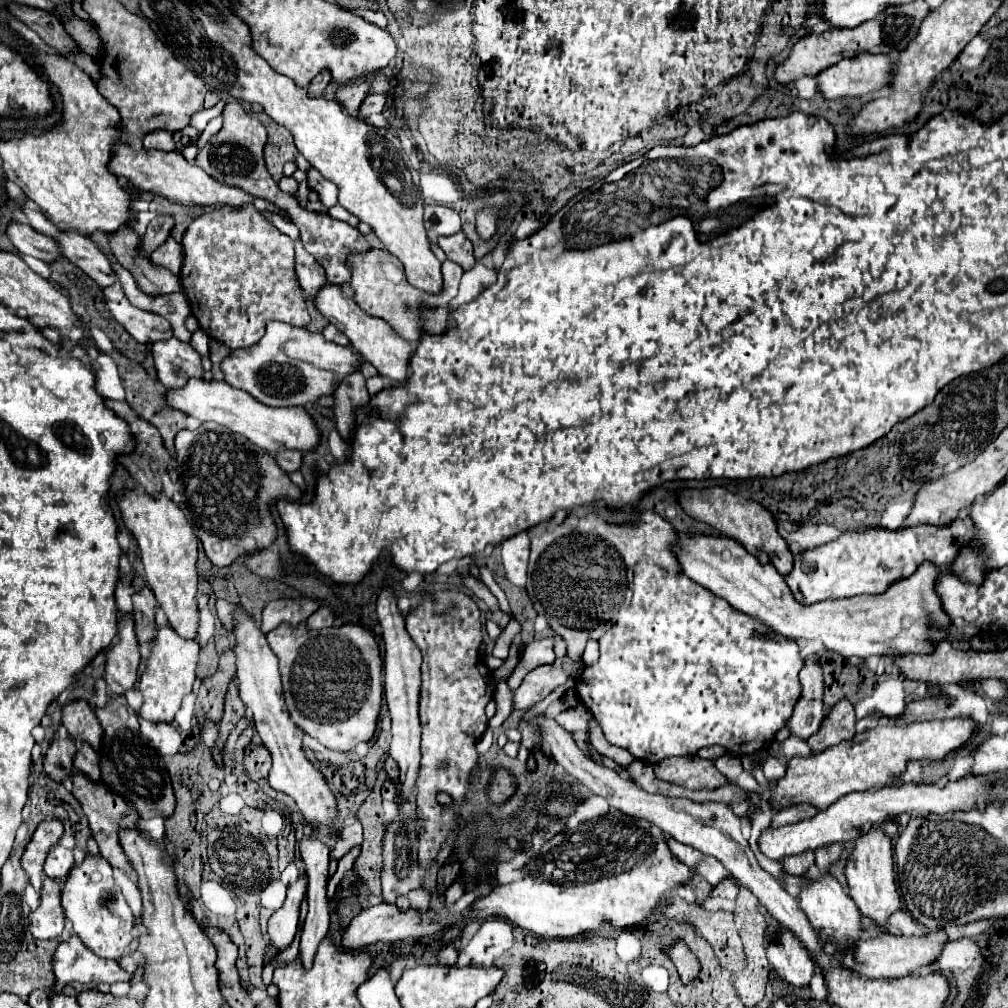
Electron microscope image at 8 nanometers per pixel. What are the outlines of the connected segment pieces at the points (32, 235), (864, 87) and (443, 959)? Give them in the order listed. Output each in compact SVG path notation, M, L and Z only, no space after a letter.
M12 223L8 227L8 237L22 255L32 255L44 263L54 263L58 257L62 257L58 243L52 237L34 231L30 225Z
M856 55L818 73L818 93L824 99L864 97L888 85L892 59L888 55Z
M450 943L438 953L438 957L440 957L440 961L438 961L440 965L454 965L458 959L458 949L454 947L454 943Z

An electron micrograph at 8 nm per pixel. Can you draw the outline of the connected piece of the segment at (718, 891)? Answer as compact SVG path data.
M730 877L730 879L724 879L724 881L720 881L712 891L710 891L710 895L708 897L722 897L722 899L736 899L736 895L738 895L738 881L734 879L734 877Z

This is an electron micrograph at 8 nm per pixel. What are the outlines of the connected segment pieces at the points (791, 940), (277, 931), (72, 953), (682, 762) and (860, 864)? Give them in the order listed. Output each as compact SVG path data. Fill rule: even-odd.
M782 929L782 933L766 947L766 955L772 969L784 981L790 981L790 985L806 987L810 983L814 963L804 945L796 941L796 935L792 935L792 931Z
M302 875L298 877L296 883L288 885L288 895L284 905L274 911L274 915L268 919L268 937L272 941L272 947L278 951L284 951L296 937L298 931L298 913L300 913L300 903L306 895L308 887L308 877Z
M74 935L66 943L60 943L54 955L54 973L58 979L55 990L60 992L70 981L78 983L116 983L130 981L132 973L126 973L118 961L102 959L94 955L84 943Z
M698 755L668 757L654 765L654 773L656 777L686 789L718 789L726 783L726 777L714 767L714 763L700 759Z
M882 827L870 829L854 841L854 851L846 859L846 881L850 887L850 897L858 909L868 915L878 925L886 925L888 917L900 909L900 895L894 883L894 861L892 861L892 839Z

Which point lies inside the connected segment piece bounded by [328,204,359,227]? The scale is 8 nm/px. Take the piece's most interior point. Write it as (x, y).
(337, 212)

